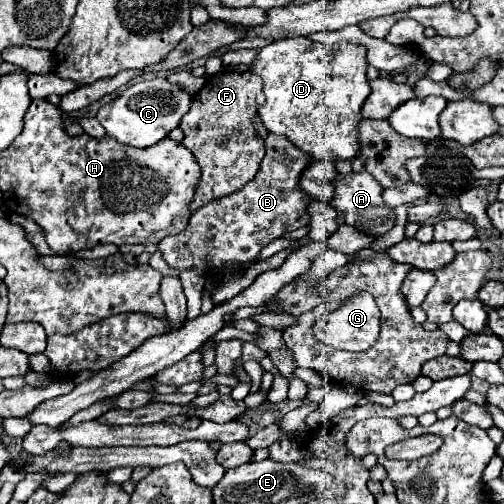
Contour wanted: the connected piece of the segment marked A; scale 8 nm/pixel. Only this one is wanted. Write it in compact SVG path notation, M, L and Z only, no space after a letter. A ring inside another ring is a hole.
M364 172L336 174L332 186L334 186L332 206L338 214L344 214L346 224L356 226L358 230L372 230L372 234L386 234L394 226L394 210L384 206L382 186L370 174Z

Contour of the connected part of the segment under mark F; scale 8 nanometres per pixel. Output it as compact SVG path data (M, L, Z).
M224 70L210 76L200 94L192 98L190 110L180 122L180 130L184 132L182 144L192 154L198 154L198 164L202 170L200 182L194 190L194 200L188 206L190 212L196 212L208 202L234 194L244 186L244 182L254 178L264 158L264 138L268 136L268 130L258 116L258 108L262 104L264 92L260 78L252 72L234 70Z

